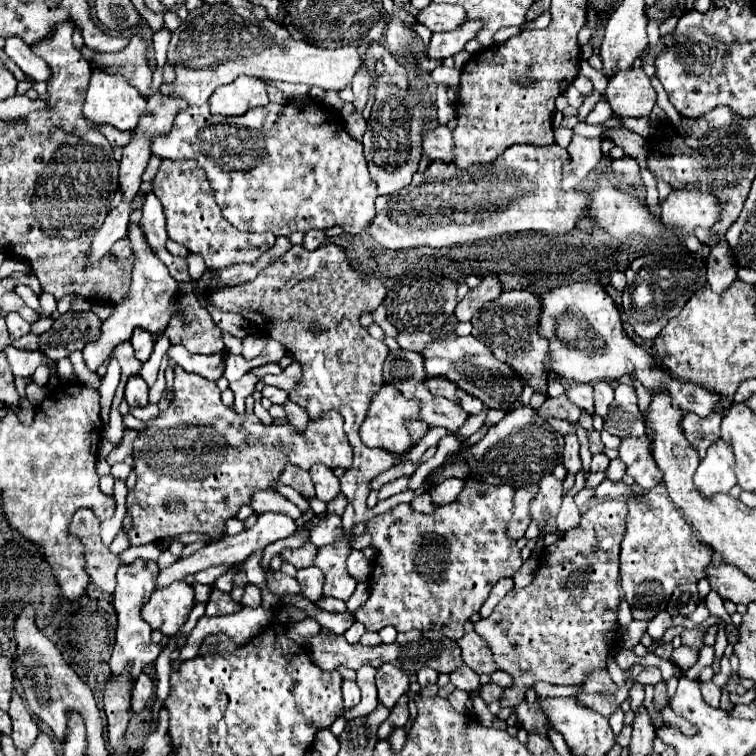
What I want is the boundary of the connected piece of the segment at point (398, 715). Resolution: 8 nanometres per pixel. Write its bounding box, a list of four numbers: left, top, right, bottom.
[380,695,410,739]

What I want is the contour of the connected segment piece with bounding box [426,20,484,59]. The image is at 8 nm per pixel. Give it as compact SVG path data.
M471 20L460 27L460 31L452 31L452 33L434 33L430 43L428 43L428 57L430 59L446 59L456 55L458 51L464 49L464 43L468 43L476 37L476 33L482 29L484 21Z

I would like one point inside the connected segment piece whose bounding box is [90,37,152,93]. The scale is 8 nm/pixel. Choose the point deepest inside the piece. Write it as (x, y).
(131, 63)

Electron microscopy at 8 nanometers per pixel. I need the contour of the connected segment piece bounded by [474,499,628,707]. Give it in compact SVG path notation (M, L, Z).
M624 499L602 501L590 507L578 527L564 531L562 539L546 547L540 559L540 569L534 581L524 589L512 589L492 611L490 617L474 623L478 635L488 641L492 649L494 663L500 671L506 671L514 683L504 689L500 697L500 707L516 707L524 701L526 691L536 681L548 681L554 685L580 685L584 677L596 669L606 669L606 657L610 655L610 635L616 629L618 603L620 603L620 573L618 555L620 543L626 531L628 503Z

